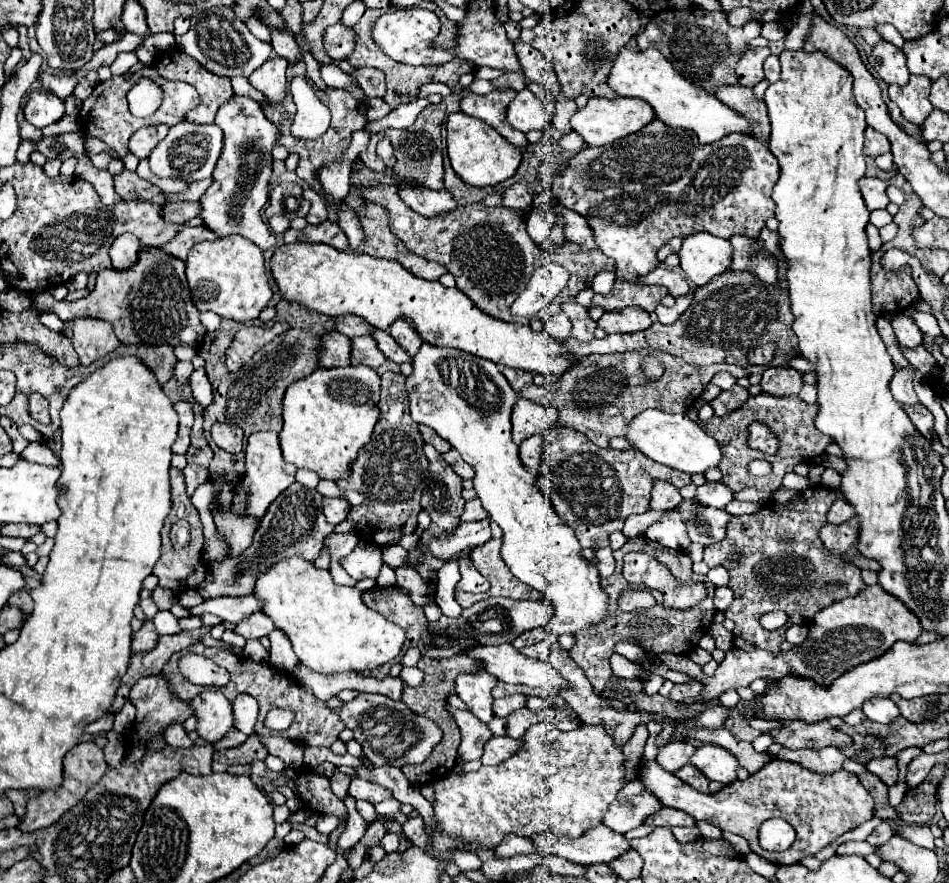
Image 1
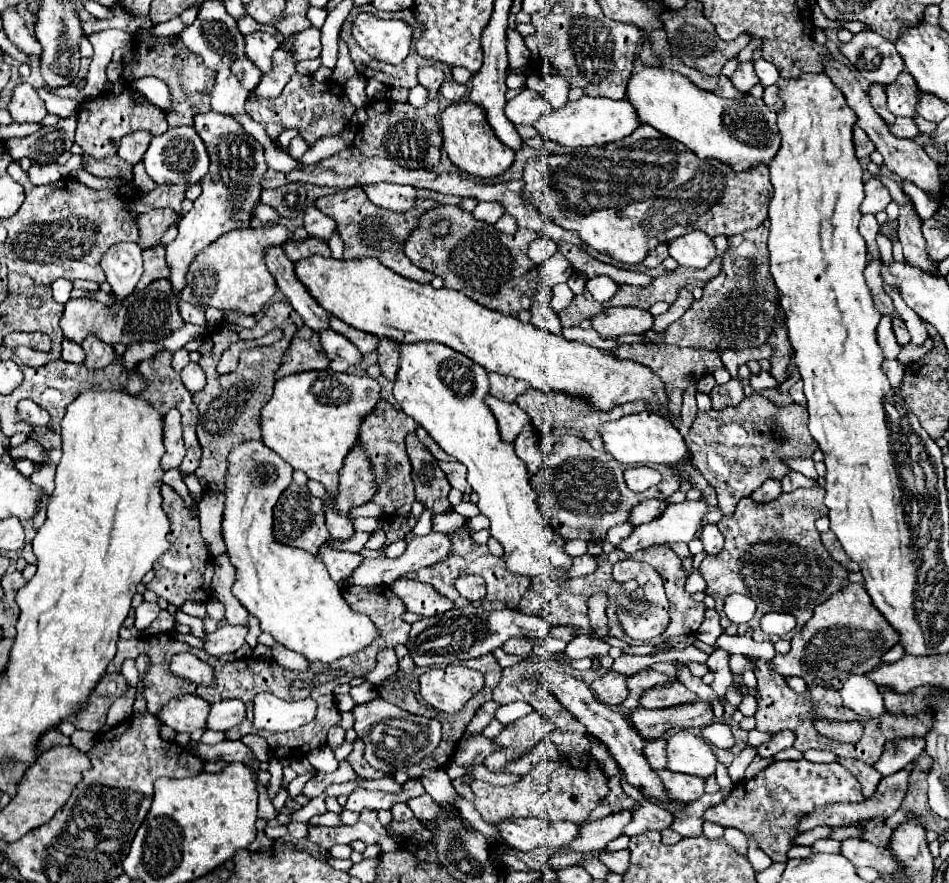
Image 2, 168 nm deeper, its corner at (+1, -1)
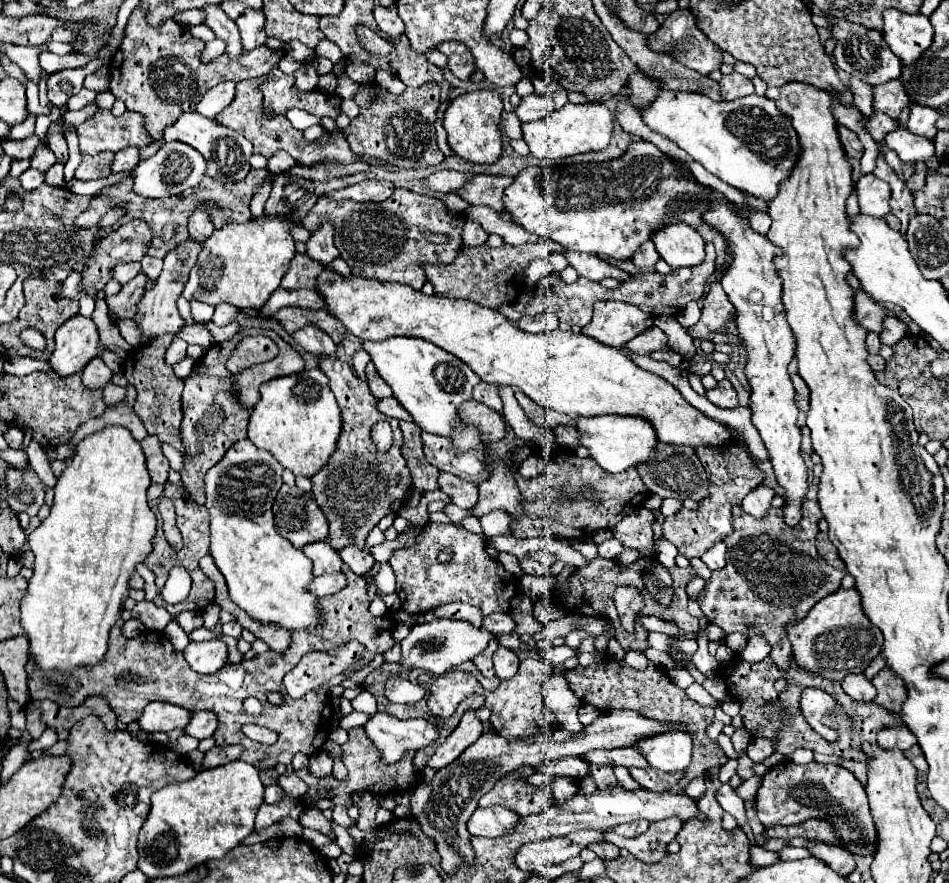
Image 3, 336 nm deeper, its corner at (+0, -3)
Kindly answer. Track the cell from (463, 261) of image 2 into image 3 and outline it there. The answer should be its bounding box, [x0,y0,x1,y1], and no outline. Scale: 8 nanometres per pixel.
[423,244,543,310]

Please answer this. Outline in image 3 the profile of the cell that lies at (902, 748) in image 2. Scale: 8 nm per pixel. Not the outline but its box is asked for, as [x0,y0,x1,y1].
[877,728,917,752]

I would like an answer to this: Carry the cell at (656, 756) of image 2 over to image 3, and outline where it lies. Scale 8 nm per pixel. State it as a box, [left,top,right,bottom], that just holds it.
[583,748,647,768]

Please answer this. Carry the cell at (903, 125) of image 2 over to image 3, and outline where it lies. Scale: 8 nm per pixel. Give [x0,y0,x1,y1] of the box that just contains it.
[867,112,899,142]

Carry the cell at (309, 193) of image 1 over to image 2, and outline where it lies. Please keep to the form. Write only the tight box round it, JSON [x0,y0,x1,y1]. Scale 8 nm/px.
[304,206,336,242]

